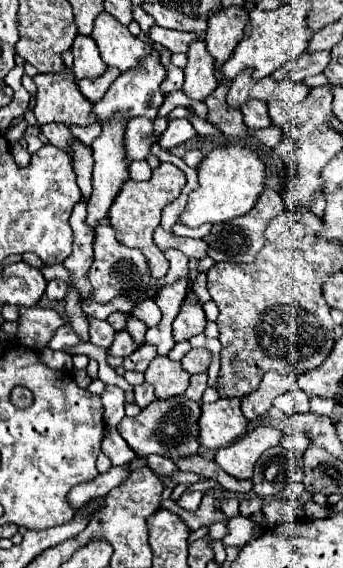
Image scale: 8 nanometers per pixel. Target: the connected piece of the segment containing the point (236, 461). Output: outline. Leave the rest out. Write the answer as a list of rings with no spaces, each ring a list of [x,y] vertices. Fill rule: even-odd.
[[[258,426],[242,438],[216,452],[214,462],[234,478],[252,478],[256,460],[272,446],[278,446],[282,432],[272,426]]]

